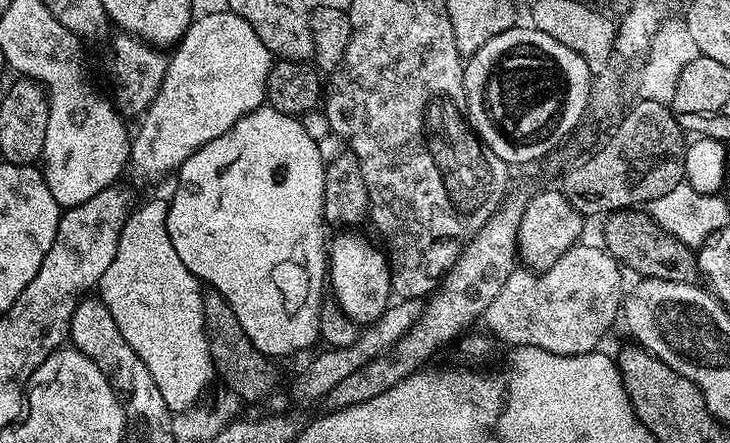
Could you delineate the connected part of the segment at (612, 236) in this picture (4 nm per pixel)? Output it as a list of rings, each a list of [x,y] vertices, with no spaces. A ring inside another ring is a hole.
[[[624,209],[620,212],[609,213],[603,219],[602,237],[604,239],[604,248],[616,259],[623,267],[628,266],[630,269],[640,273],[644,278],[660,278],[665,275],[664,268],[671,268],[666,278],[670,281],[682,281],[684,283],[693,283],[699,275],[699,268],[696,265],[695,251],[685,245],[682,241],[672,237],[656,225],[649,215],[642,215],[642,212]]]

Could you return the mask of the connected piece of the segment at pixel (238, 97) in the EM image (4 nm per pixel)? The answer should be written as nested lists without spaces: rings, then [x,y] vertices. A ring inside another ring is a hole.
[[[221,10],[193,19],[183,39],[177,44],[175,54],[169,57],[166,77],[147,111],[143,122],[132,139],[129,169],[146,182],[158,180],[170,172],[175,173],[190,154],[196,152],[206,142],[220,137],[246,115],[261,107],[267,99],[269,70],[274,60],[252,24],[240,15]]]

